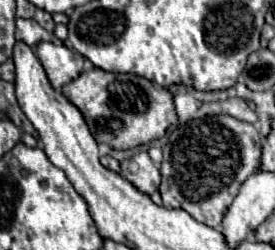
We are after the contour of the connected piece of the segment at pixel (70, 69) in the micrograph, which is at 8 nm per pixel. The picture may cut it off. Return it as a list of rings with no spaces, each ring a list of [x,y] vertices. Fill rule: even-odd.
[[[39,42],[37,58],[43,64],[47,78],[57,92],[63,84],[75,80],[83,72],[83,56],[63,44],[57,46],[53,42]]]

